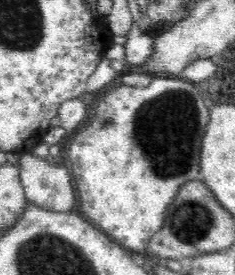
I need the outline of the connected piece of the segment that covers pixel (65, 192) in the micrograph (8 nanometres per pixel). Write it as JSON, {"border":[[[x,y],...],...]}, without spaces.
{"border":[[[30,150],[21,152],[20,182],[24,187],[24,194],[30,203],[49,210],[69,212],[75,207],[75,191],[73,190],[72,173],[63,164],[56,162],[49,164],[44,159],[35,157]]]}

